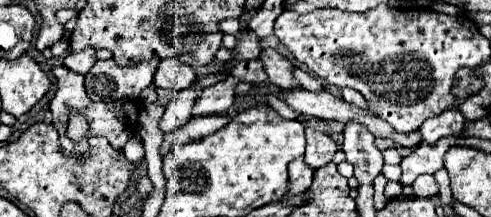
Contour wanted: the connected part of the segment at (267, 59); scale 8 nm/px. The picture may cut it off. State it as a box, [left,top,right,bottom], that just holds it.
[258,49,300,89]

